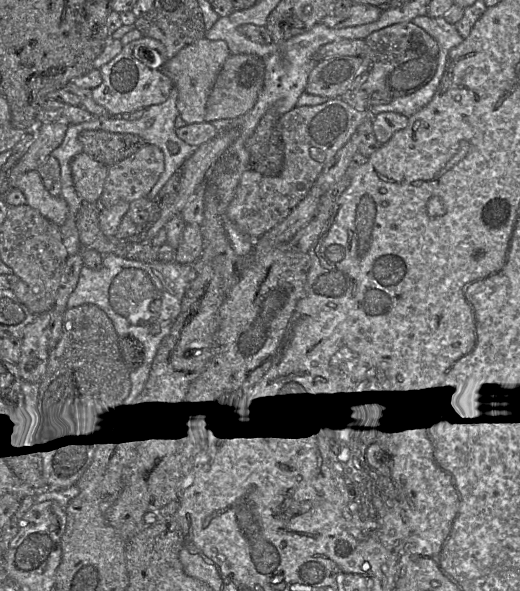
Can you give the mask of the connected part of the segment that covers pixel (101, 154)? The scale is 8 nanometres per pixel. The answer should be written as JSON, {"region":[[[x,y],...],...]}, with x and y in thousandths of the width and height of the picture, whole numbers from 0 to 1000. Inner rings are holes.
{"region":[[[194,218],[156,223],[152,239],[160,257],[204,283],[238,271],[283,244],[262,227],[217,225]]]}

